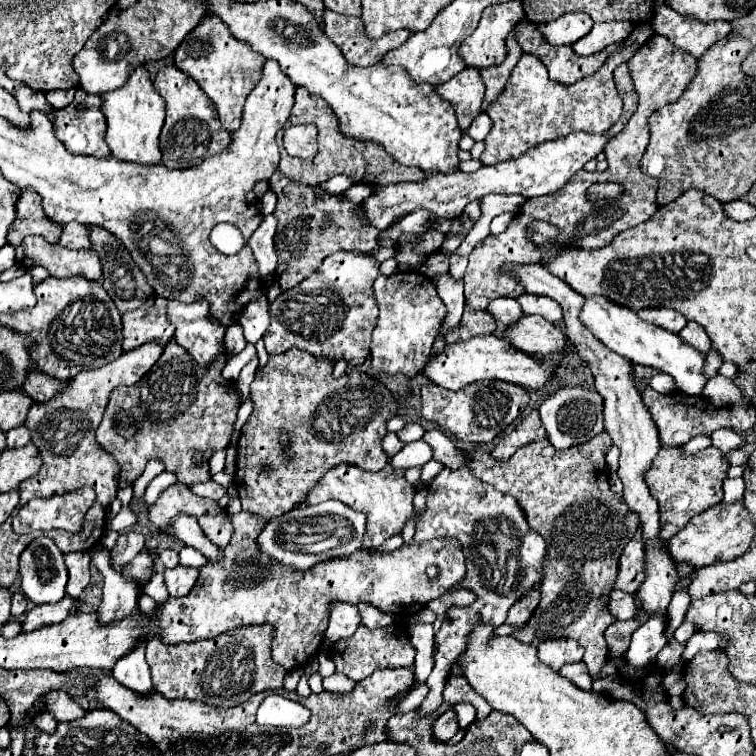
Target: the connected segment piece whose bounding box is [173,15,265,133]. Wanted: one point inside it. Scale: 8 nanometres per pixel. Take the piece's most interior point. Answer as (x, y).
(225, 68)

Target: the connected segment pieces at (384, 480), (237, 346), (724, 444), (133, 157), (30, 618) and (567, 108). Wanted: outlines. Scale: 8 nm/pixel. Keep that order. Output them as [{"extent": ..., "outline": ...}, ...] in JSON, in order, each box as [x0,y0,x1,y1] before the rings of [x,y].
[{"extent":[305,465,415,549],"outline":[[[339,465],[325,473],[325,477],[309,491],[305,501],[309,505],[315,505],[327,499],[337,499],[355,511],[367,513],[367,533],[363,539],[363,547],[377,549],[385,539],[399,535],[407,519],[413,517],[413,493],[415,489],[405,481],[403,471],[393,471],[389,465],[379,473],[367,473],[355,465]]]},{"extent":[225,323,245,355],"outline":[[[239,323],[229,325],[225,331],[225,347],[231,355],[239,353],[245,347],[245,337],[243,337],[243,327]]]},{"extent":[711,429,745,451],"outline":[[[719,429],[719,431],[715,431],[711,435],[711,443],[721,451],[731,451],[731,449],[741,447],[745,441],[743,441],[743,437],[739,433],[735,433],[731,429]]]},{"extent":[101,65,165,165],"outline":[[[143,65],[135,67],[135,71],[131,73],[131,77],[121,89],[107,91],[101,95],[101,109],[107,121],[105,141],[113,157],[121,161],[133,161],[133,163],[145,163],[145,165],[153,165],[161,161],[159,131],[165,121],[165,101],[155,91],[149,71]]]},{"extent":[23,597,81,631],"outline":[[[65,597],[59,603],[53,605],[35,605],[25,617],[23,617],[23,631],[35,631],[43,625],[55,625],[59,621],[65,621],[67,615],[75,613],[81,607],[79,599]]]},{"extent":[481,23,653,165],"outline":[[[637,23],[633,33],[625,39],[625,49],[607,59],[607,63],[587,79],[581,79],[573,85],[561,85],[549,79],[545,65],[527,53],[519,59],[513,69],[505,91],[501,97],[487,109],[487,115],[493,119],[493,129],[485,137],[485,151],[481,155],[483,165],[495,165],[507,159],[521,157],[535,145],[565,137],[569,133],[587,131],[587,133],[605,133],[621,117],[621,97],[613,83],[613,71],[617,65],[629,61],[633,53],[653,35],[649,23]]]}]

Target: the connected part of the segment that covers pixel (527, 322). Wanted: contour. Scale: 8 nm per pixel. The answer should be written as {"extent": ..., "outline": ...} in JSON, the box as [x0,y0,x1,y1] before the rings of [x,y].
{"extent":[503,315,565,355],"outline":[[[523,315],[521,321],[503,331],[503,339],[515,349],[531,355],[551,355],[565,349],[563,331],[539,315]]]}

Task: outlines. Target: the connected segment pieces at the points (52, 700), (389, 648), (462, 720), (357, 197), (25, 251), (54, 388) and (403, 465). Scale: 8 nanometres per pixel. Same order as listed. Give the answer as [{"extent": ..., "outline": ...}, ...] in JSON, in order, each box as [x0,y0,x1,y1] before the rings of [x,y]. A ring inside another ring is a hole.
[{"extent":[43,691,85,721],"outline":[[[63,691],[45,693],[43,695],[43,703],[45,703],[45,709],[49,713],[53,713],[53,715],[57,713],[57,717],[55,717],[57,721],[71,721],[71,719],[77,719],[77,717],[85,715],[85,711],[77,703],[73,703],[67,697],[67,693],[63,693]]]},{"extent":[327,623,415,681],"outline":[[[397,623],[371,629],[369,643],[365,643],[365,625],[359,625],[359,629],[351,637],[347,637],[347,641],[337,641],[335,645],[331,645],[327,655],[335,661],[337,673],[343,673],[353,681],[361,681],[377,669],[397,669],[415,663],[415,647],[407,637],[407,627]]]},{"extent":[453,703,477,729],"outline":[[[459,703],[453,711],[455,711],[457,717],[459,717],[459,727],[461,727],[461,729],[467,729],[467,725],[469,725],[471,721],[475,721],[475,717],[477,717],[475,709],[473,709],[469,703]]]},{"extent":[342,185,375,203],"outline":[[[361,185],[361,187],[349,187],[343,194],[342,197],[344,200],[350,201],[351,203],[361,203],[363,201],[363,197],[369,197],[371,195],[371,191],[373,191],[375,187],[365,187],[365,185]]]},{"extent":[15,235,101,279],"outline":[[[29,235],[21,245],[15,247],[17,265],[35,267],[41,265],[55,277],[83,275],[87,279],[101,279],[101,261],[93,249],[67,249],[61,245],[51,245],[43,237]]]},{"extent":[25,369,65,401],"outline":[[[39,369],[29,373],[29,379],[25,381],[25,391],[29,393],[29,397],[33,397],[33,401],[47,401],[51,399],[65,383],[57,381],[53,377],[47,377],[45,373],[41,373]]]},{"extent":[389,439,431,469],"outline":[[[419,439],[413,443],[407,443],[399,453],[395,453],[389,461],[389,465],[393,469],[409,469],[409,467],[421,467],[423,463],[427,463],[431,459],[431,447]]]}]

